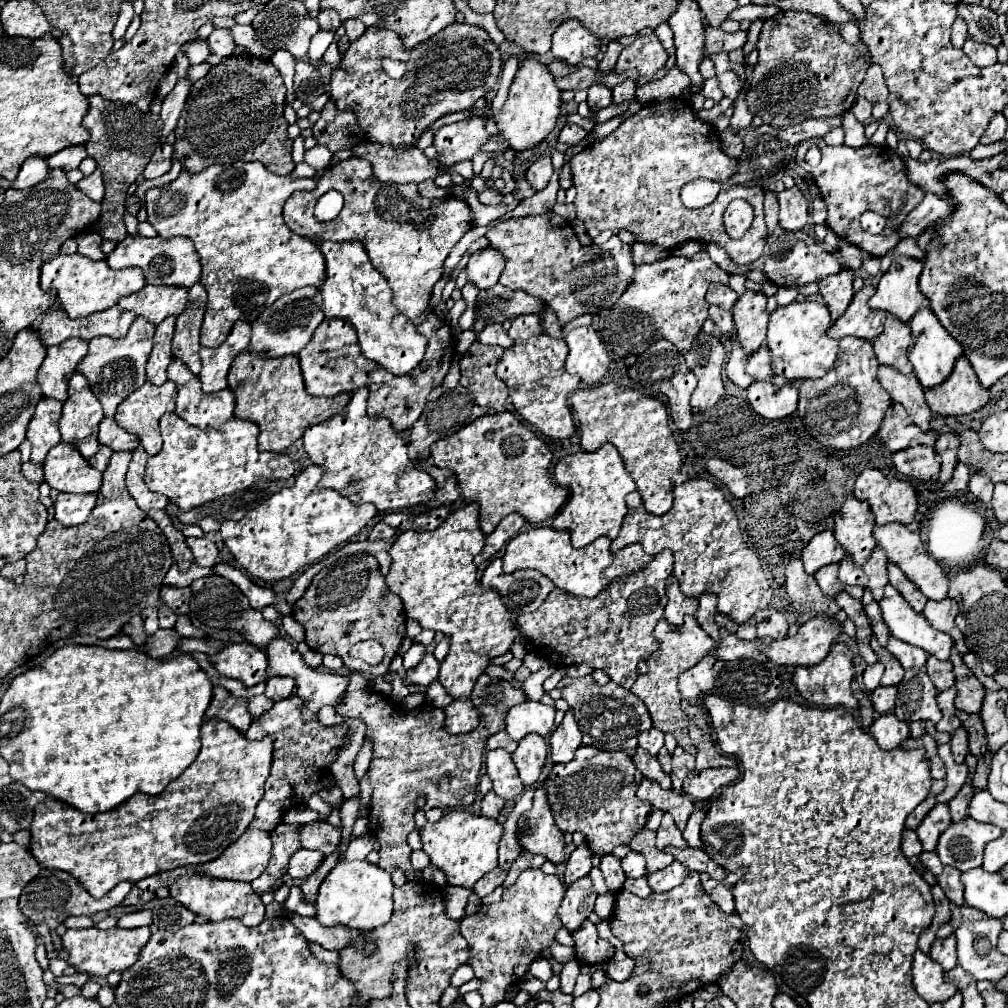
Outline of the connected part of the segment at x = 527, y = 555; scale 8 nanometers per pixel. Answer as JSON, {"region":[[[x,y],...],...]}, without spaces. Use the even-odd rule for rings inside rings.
{"region":[[[534,527],[518,533],[506,545],[502,561],[506,573],[512,573],[516,569],[536,569],[544,573],[548,579],[552,579],[556,587],[560,587],[570,595],[596,597],[604,587],[608,587],[608,583],[612,583],[612,579],[646,567],[652,561],[652,555],[644,553],[640,543],[632,543],[630,547],[612,553],[608,537],[598,537],[594,543],[582,549],[574,549],[570,543],[570,533],[566,529],[558,531],[552,527]]]}

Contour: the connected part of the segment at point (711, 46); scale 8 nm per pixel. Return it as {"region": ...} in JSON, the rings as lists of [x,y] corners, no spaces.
{"region":[[[704,27],[704,55],[712,57],[716,53],[730,53],[734,49],[742,49],[746,43],[746,31],[736,31],[736,33],[726,33],[722,29],[714,27]]]}

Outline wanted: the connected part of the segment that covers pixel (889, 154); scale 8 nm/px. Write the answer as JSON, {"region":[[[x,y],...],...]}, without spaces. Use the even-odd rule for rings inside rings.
{"region":[[[822,139],[802,141],[800,153],[806,153],[810,147],[818,147],[822,151],[822,159],[810,171],[810,175],[816,181],[820,195],[828,207],[826,225],[848,243],[860,247],[862,251],[874,257],[882,257],[888,249],[892,249],[898,243],[896,227],[900,225],[904,215],[908,215],[908,211],[912,211],[924,199],[924,191],[914,183],[910,183],[910,179],[906,177],[904,159],[890,147],[874,147],[874,145],[864,145],[858,149],[846,145],[830,147]],[[864,211],[878,211],[886,215],[886,227],[882,235],[870,235],[862,231],[858,217]]]}

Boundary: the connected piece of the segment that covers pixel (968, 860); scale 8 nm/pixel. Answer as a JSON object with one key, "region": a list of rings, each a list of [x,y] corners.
{"region":[[[966,817],[960,823],[950,823],[950,827],[938,839],[936,853],[944,865],[968,871],[982,865],[984,845],[1000,835],[1002,829],[998,829],[996,825]]]}

